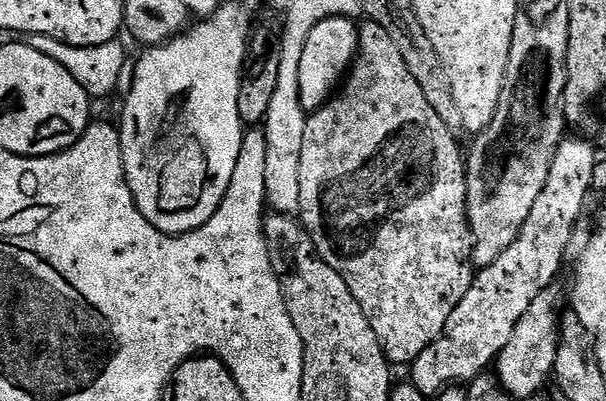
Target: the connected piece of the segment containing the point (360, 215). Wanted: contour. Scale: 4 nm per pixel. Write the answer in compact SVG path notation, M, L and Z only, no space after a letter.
M365 19L359 25L360 44L356 48L356 59L343 81L342 87L327 100L316 112L308 116L306 134L302 137L302 166L298 166L298 186L302 186L300 195L300 211L298 219L310 234L318 254L327 264L334 266L338 274L350 286L350 294L358 298L358 306L362 306L362 314L370 322L374 334L378 334L378 342L384 351L389 365L404 364L410 366L444 332L446 322L450 322L450 314L454 314L454 306L466 298L466 290L470 290L474 265L472 263L472 231L468 229L468 173L462 148L456 145L457 137L438 118L438 113L430 107L429 100L422 94L418 82L410 74L402 53L394 38L378 26L378 22Z

